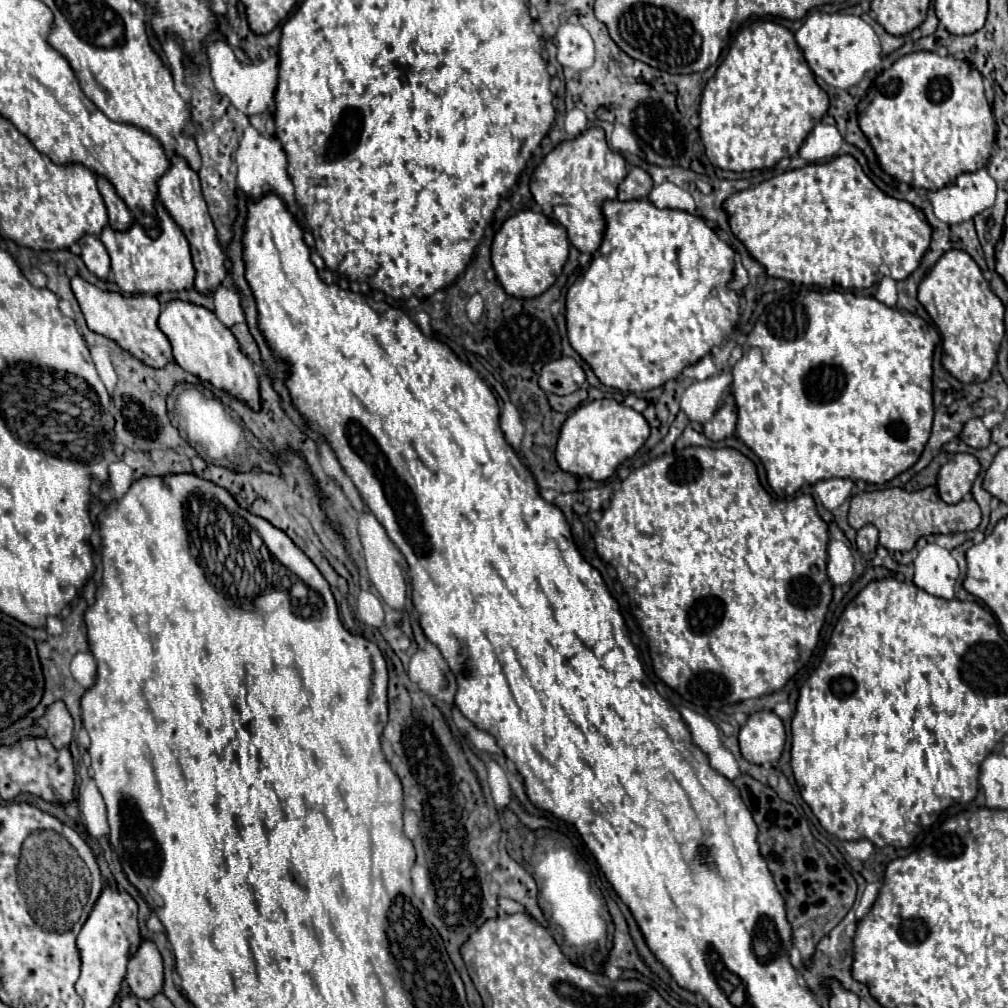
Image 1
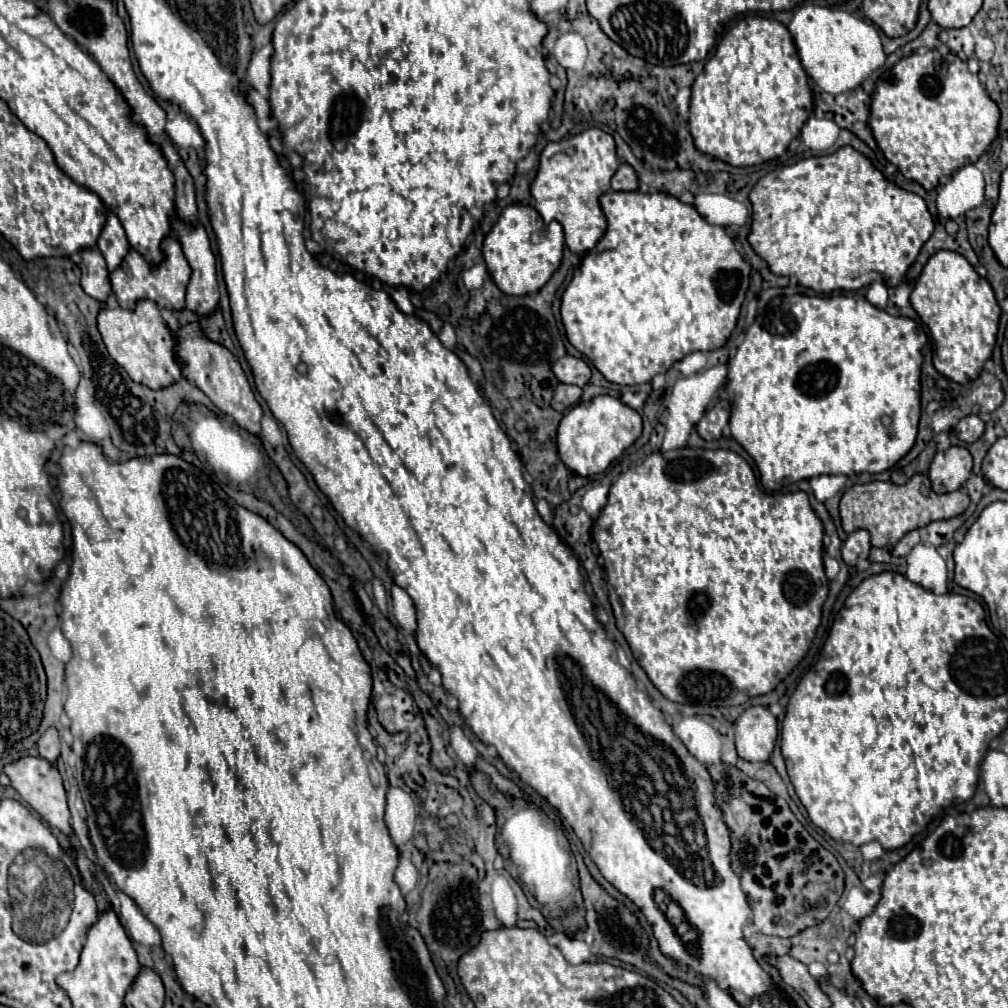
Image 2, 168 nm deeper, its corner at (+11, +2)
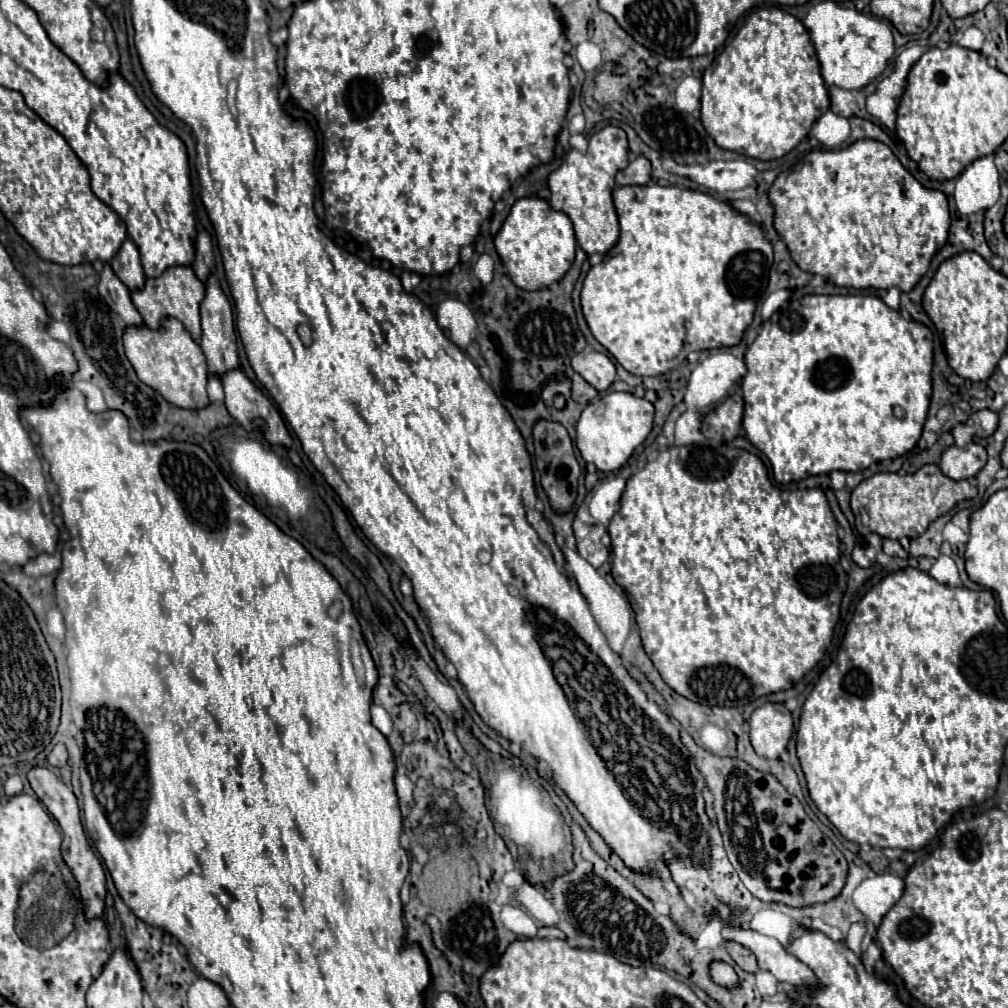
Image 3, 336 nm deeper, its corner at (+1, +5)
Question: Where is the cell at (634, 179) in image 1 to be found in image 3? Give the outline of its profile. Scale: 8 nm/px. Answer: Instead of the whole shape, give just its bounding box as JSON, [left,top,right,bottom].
[616,157,650,185]

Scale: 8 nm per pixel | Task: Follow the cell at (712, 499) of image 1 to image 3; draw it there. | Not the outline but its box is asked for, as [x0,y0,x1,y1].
[608,443,846,707]

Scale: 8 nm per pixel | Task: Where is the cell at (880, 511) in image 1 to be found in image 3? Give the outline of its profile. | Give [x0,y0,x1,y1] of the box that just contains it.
[850,465,976,539]

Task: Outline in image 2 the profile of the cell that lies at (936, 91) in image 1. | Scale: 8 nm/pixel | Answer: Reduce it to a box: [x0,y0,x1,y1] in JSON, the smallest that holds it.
[868,50,1000,190]

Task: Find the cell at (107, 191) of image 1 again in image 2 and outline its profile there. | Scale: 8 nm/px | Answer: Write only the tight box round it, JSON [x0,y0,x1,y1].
[98,210,130,270]

